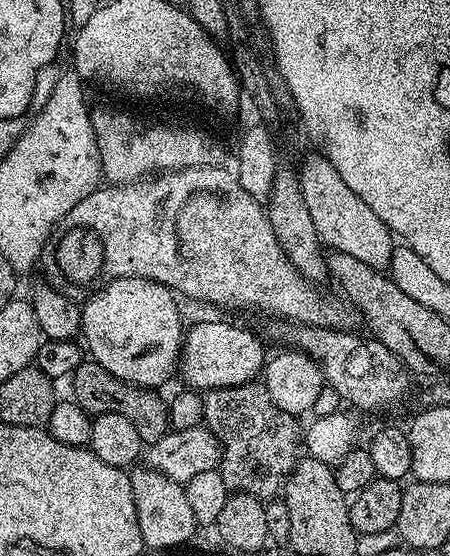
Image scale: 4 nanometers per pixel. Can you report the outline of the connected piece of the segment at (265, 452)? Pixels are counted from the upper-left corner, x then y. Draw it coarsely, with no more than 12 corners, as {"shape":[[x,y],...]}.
{"shape":[[264,384],[208,390],[223,483],[273,499],[299,460],[298,418]]}

